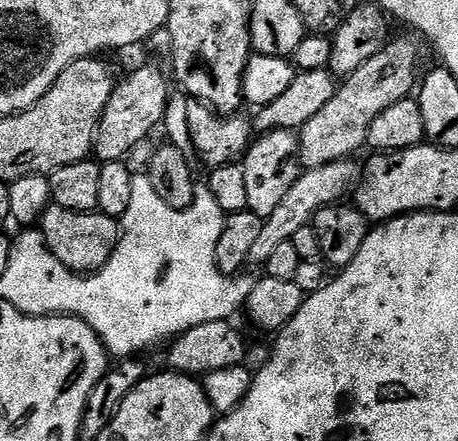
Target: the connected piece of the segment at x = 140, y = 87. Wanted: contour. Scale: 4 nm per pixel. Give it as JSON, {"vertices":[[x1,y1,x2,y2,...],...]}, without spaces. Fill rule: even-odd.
{"vertices":[[148,64,145,68,136,68,124,81,117,83,110,94,110,102,106,102,106,110,100,119,100,125,96,128,96,138,94,141,94,156,100,162,120,162,128,156,152,131,161,127,161,120,166,114,170,90,168,90,168,80,155,68]]}

